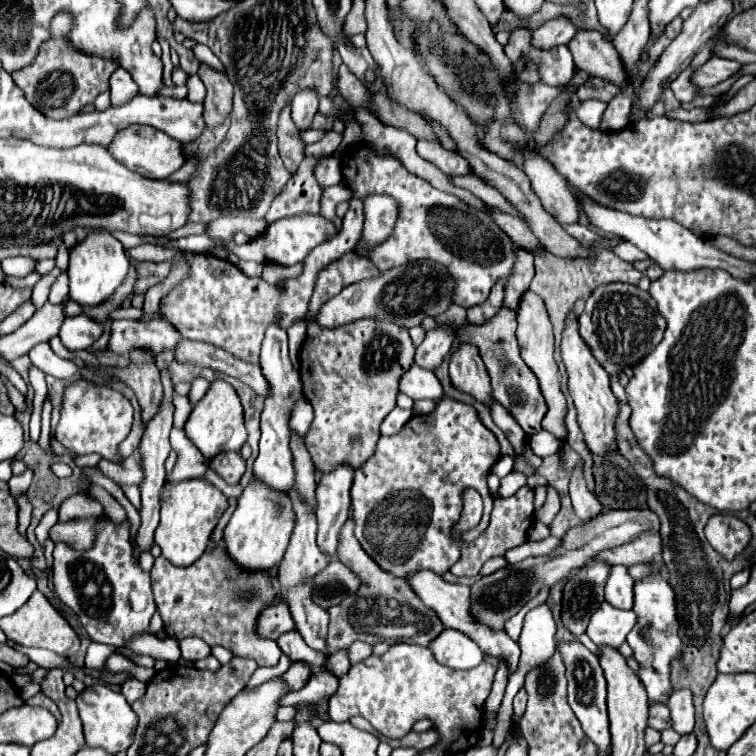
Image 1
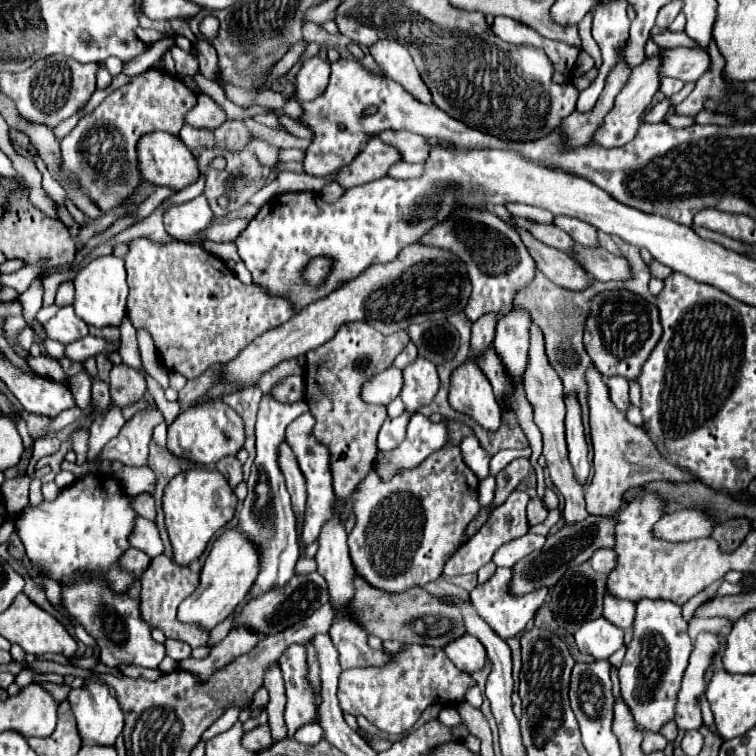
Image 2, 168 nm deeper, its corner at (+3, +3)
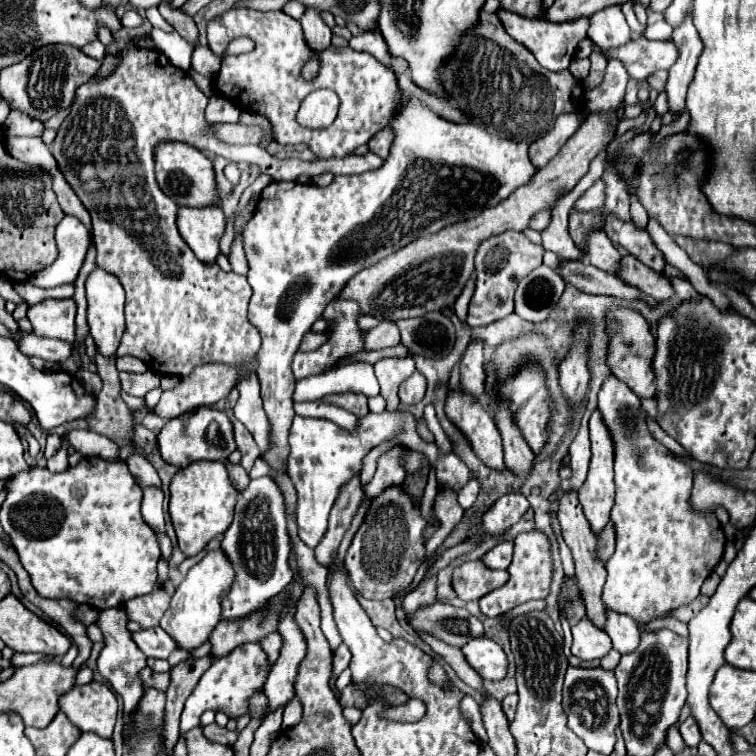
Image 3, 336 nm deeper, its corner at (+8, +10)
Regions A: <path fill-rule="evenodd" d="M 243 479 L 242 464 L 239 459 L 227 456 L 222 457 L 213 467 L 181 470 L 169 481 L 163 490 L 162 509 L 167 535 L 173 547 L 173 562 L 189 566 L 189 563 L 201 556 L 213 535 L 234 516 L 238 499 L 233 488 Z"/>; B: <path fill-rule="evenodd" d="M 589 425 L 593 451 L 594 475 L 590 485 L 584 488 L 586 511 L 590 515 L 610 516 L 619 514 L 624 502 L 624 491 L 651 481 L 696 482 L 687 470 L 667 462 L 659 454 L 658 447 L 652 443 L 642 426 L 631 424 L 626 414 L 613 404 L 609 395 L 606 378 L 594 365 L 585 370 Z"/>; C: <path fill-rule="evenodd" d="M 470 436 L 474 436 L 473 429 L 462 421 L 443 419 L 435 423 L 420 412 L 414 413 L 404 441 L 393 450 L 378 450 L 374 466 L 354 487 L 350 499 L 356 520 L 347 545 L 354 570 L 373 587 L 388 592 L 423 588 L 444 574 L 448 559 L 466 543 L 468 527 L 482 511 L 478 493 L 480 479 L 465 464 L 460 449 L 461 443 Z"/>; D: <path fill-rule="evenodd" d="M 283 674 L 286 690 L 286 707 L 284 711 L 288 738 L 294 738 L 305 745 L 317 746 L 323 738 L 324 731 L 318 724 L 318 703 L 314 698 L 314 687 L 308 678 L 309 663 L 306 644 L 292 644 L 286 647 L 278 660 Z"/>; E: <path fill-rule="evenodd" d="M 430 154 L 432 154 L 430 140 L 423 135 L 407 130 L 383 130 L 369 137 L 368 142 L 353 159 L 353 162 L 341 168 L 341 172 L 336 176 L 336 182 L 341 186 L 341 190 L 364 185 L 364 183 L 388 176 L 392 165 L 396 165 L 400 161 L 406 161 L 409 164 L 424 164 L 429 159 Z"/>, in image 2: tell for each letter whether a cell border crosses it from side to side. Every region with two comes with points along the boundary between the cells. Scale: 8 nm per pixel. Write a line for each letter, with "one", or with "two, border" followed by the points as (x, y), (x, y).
A: two, border (212, 467), (223, 477), (232, 488)
B: one
C: two, border (441, 422), (447, 433), (447, 441), (415, 466), (401, 468), (386, 479), (374, 466)
D: two, border (317, 723), (313, 722), (303, 725), (294, 734), (294, 737)
E: two, border (371, 137), (377, 137), (392, 144), (399, 151), (403, 160)

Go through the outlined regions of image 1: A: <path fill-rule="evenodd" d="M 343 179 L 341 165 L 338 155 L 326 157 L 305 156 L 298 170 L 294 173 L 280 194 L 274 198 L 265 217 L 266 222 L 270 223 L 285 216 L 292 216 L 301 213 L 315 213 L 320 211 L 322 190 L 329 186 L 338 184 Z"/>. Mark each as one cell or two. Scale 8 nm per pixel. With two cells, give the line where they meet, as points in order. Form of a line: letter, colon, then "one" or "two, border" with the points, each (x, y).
A: two, border (322, 157), (314, 166), (315, 179), (322, 189)

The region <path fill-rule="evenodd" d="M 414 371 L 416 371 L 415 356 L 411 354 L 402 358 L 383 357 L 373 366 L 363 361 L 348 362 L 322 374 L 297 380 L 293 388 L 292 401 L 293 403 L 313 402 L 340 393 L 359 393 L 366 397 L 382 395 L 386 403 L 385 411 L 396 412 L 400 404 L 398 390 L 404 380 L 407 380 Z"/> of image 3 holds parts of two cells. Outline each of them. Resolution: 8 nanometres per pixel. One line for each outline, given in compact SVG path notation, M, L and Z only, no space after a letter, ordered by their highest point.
M409 354L402 358L383 357L373 364L375 376L379 382L380 395L386 403L386 412L396 412L400 399L398 390L404 380L407 380L414 371L415 356Z
M348 362L322 374L295 382L293 403L313 402L340 393L359 393L366 397L380 395L379 382L372 364Z

